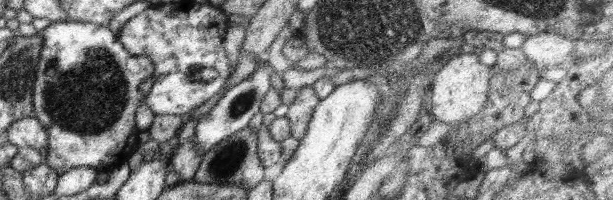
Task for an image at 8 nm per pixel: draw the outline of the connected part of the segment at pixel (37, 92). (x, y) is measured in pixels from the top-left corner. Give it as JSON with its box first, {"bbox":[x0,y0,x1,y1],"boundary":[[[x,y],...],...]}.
{"bbox":[32,21,155,174],"boundary":[[[74,21],[51,23],[49,27],[39,30],[37,35],[43,42],[32,90],[32,104],[34,117],[45,127],[49,138],[49,147],[45,150],[43,160],[58,174],[76,167],[109,169],[116,165],[117,168],[127,162],[140,144],[141,132],[135,121],[137,108],[143,101],[139,85],[153,77],[155,70],[152,62],[147,57],[128,53],[107,26]]]}

